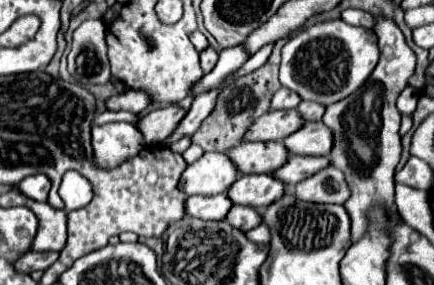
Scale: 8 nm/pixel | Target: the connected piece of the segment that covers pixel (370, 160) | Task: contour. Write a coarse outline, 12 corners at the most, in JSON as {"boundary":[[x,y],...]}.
{"boundary":[[376,17],[380,61],[326,107],[332,165],[352,197],[352,241],[366,211],[392,205],[400,161],[396,99],[416,55]]}

